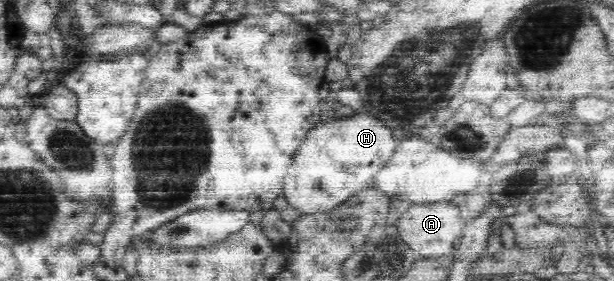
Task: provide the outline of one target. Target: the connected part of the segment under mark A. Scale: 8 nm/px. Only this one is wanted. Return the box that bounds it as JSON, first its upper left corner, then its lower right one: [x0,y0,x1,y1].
[396,201,465,258]

